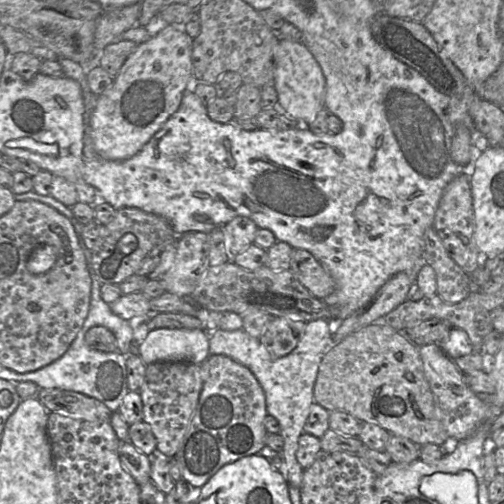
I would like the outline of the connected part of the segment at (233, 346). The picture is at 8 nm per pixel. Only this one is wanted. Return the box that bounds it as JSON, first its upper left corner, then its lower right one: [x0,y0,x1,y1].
[209,319,334,488]

